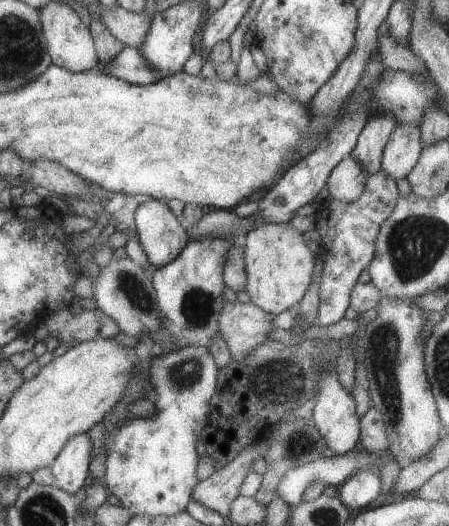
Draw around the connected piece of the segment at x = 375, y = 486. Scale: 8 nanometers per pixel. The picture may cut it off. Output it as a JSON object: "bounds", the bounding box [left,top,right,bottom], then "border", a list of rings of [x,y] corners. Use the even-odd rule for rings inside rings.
{"bounds":[338,470,381,510],"border":[[[358,470],[338,489],[338,497],[348,510],[366,508],[381,493],[381,477],[374,470]]]}

